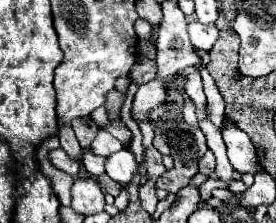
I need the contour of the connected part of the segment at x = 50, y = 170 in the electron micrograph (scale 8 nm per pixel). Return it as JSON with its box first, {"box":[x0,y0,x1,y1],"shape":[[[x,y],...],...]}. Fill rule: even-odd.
{"box":[36,135,74,206],"shape":[[[56,135],[44,141],[37,150],[36,158],[39,162],[40,169],[52,180],[54,192],[60,196],[60,198],[58,198],[60,204],[62,204],[62,206],[70,206],[70,188],[72,188],[72,184],[74,184],[74,176],[58,170],[48,159],[49,151],[60,147],[59,138]]]}

